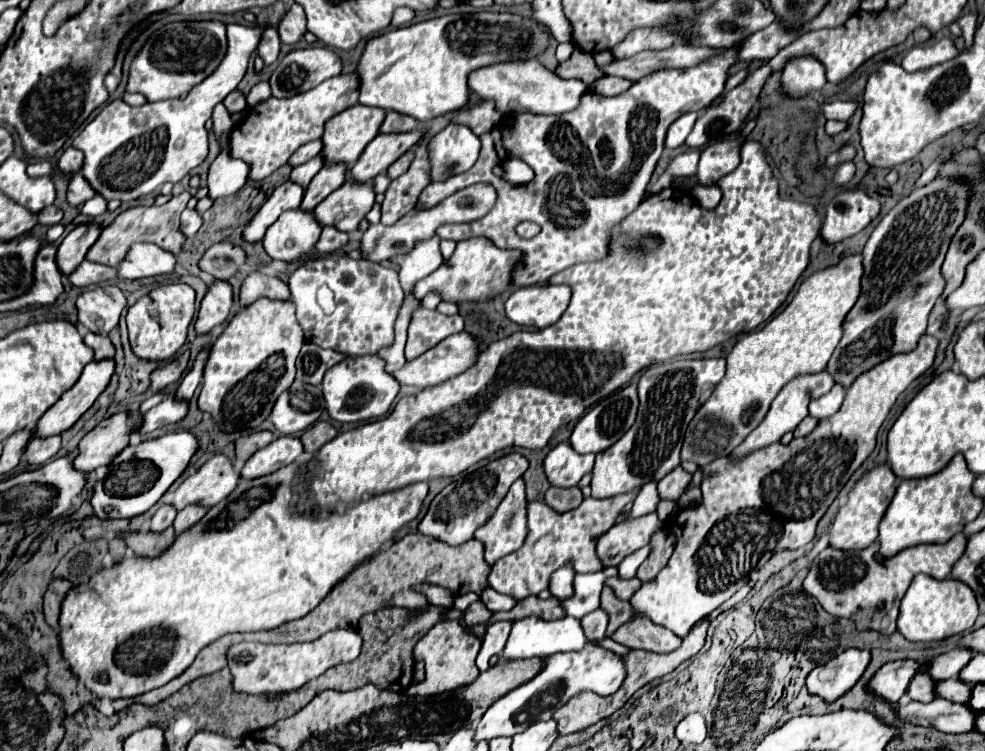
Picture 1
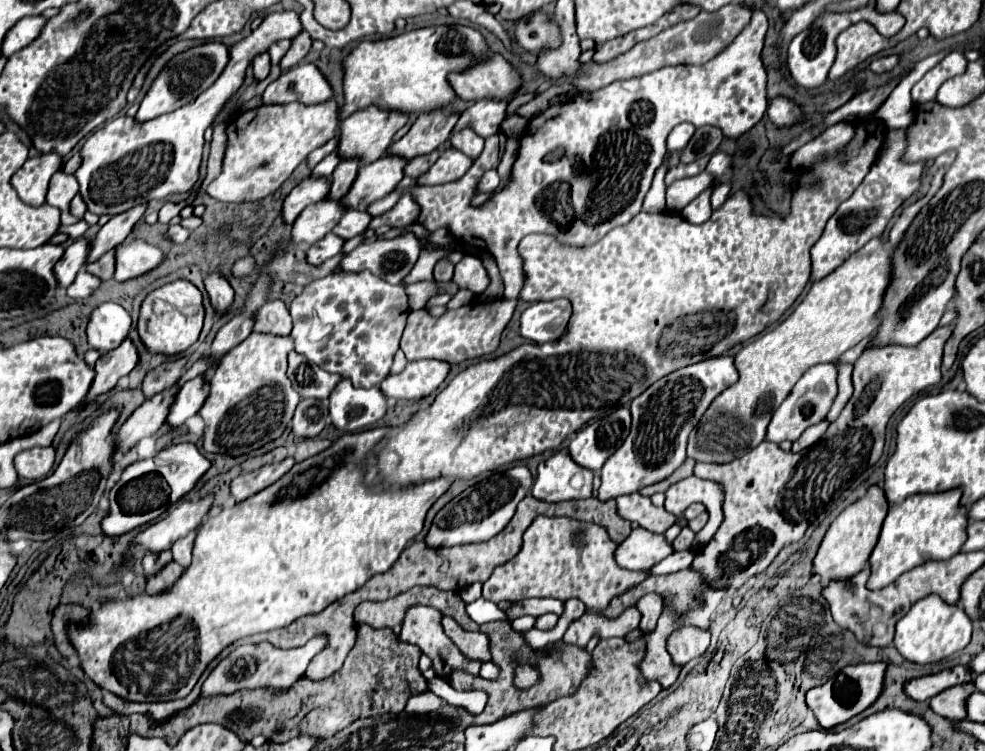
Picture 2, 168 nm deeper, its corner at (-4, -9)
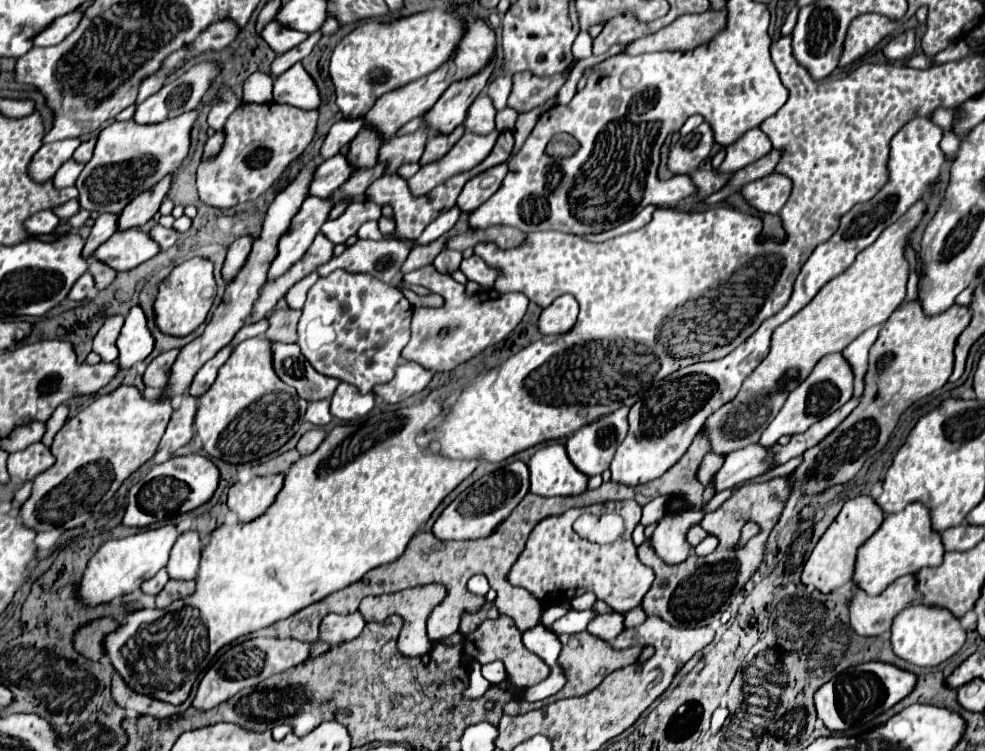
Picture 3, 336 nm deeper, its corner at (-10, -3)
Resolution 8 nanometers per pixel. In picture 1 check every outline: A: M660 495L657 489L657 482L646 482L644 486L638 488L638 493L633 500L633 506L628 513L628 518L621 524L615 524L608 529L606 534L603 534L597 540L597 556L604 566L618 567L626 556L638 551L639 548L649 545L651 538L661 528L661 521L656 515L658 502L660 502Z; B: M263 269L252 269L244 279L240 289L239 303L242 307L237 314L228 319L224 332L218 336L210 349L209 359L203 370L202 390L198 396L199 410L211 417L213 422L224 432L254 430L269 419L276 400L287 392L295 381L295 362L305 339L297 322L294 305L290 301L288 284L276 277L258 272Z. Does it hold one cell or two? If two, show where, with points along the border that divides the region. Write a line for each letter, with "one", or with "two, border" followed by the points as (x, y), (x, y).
A: two, border (655, 513), (645, 513), (628, 518)
B: two, border (289, 301), (262, 297), (242, 308)

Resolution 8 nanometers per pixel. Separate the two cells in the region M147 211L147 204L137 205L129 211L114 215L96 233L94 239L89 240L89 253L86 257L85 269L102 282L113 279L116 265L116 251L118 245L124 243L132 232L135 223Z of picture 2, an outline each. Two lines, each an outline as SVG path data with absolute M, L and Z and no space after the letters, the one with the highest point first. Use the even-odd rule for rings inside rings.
M147 204L137 205L129 211L112 216L96 233L96 237L89 240L89 253L86 257L86 264L98 261L98 258L102 257L104 253L124 243L125 239L129 238L135 223L144 216L145 211L147 211Z
M111 249L98 258L98 261L90 264L85 264L85 269L92 275L101 279L102 282L113 279L116 265L116 251Z

